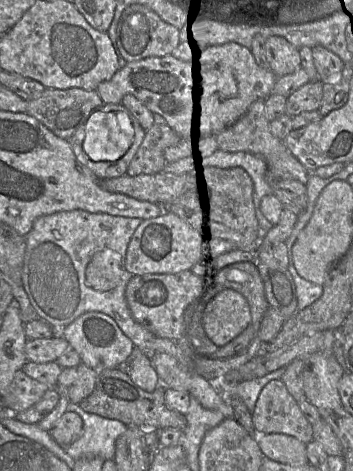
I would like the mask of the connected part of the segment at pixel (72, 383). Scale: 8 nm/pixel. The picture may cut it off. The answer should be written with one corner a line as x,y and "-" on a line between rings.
82,362
72,368
62,369
56,389
71,404
80,404
94,390
98,371

